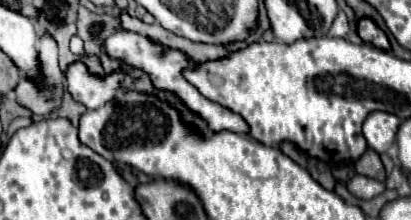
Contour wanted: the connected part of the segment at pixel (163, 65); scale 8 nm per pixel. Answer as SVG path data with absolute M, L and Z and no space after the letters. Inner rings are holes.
M119 29L119 31L113 31L111 35L107 35L103 41L101 41L101 49L115 61L121 61L121 63L127 63L129 67L133 69L141 69L145 71L149 77L151 77L151 83L155 89L161 89L161 91L169 91L173 93L191 113L195 113L197 117L201 117L209 131L211 133L217 133L217 131L233 131L233 133L241 133L241 135L249 135L249 125L243 121L243 117L239 117L237 113L221 107L219 103L213 103L209 101L207 97L203 97L185 77L183 77L183 71L185 69L195 69L197 63L193 59L189 59L185 53L181 53L179 49L171 49L171 47L163 47L155 41L151 41L149 37L145 35L139 35L135 31L127 31L127 29Z

